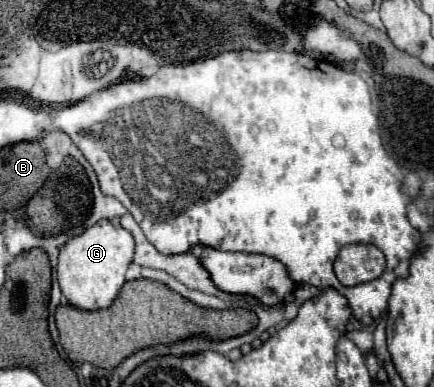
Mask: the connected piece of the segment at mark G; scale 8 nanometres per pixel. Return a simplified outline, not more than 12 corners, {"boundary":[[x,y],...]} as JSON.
{"boundary":[[98,221],[60,249],[62,295],[76,309],[110,307],[134,237]]}

